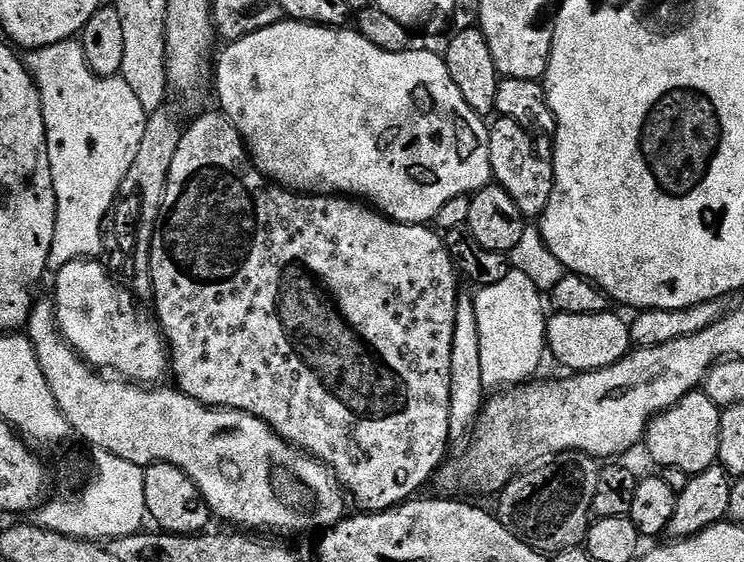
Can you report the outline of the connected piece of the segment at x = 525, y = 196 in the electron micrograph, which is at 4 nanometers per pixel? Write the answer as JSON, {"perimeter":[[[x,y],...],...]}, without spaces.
{"perimeter":[[[505,116],[491,121],[488,137],[490,138],[490,166],[495,183],[514,198],[514,206],[522,210],[526,218],[543,216],[554,190],[554,162],[552,161],[553,141],[547,135],[533,135],[518,122],[510,122]]]}

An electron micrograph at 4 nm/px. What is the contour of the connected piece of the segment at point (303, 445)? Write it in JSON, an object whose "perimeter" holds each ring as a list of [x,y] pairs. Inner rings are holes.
{"perimeter":[[[219,110],[204,112],[192,125],[185,127],[180,133],[178,150],[174,153],[174,162],[170,162],[170,174],[164,191],[164,201],[160,207],[160,217],[154,230],[152,249],[150,250],[150,270],[152,271],[152,295],[156,300],[155,319],[158,321],[161,332],[168,345],[170,353],[170,372],[176,381],[175,387],[184,392],[190,398],[194,398],[199,404],[207,404],[210,408],[233,408],[239,412],[248,412],[251,416],[258,417],[266,422],[277,434],[288,443],[299,448],[301,452],[308,453],[316,460],[321,460],[328,469],[337,476],[344,485],[344,491],[357,504],[360,512],[385,512],[388,508],[396,508],[406,500],[411,500],[417,495],[416,492],[436,471],[448,452],[448,440],[452,436],[450,430],[450,350],[454,350],[454,314],[456,313],[456,299],[462,294],[461,289],[456,289],[458,273],[453,264],[448,248],[444,244],[443,235],[439,231],[422,224],[403,224],[397,220],[391,220],[384,213],[373,210],[363,203],[352,198],[341,198],[339,195],[322,196],[319,194],[301,194],[291,192],[289,188],[281,188],[279,184],[267,180],[259,170],[252,165],[252,157],[248,155],[248,149],[244,147],[244,137],[238,129],[228,120],[228,117]]]}

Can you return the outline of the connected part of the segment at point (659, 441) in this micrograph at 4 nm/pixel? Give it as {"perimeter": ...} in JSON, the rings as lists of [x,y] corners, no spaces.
{"perimeter":[[[697,390],[687,392],[674,407],[654,417],[646,433],[646,445],[654,464],[661,469],[678,466],[678,470],[686,470],[689,476],[697,476],[717,463],[721,411],[703,390]]]}

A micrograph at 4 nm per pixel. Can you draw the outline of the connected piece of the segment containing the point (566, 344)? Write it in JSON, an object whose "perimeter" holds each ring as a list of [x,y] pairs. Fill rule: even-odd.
{"perimeter":[[[609,310],[602,314],[562,314],[549,315],[547,351],[569,373],[597,372],[623,360],[630,351],[630,328]]]}

